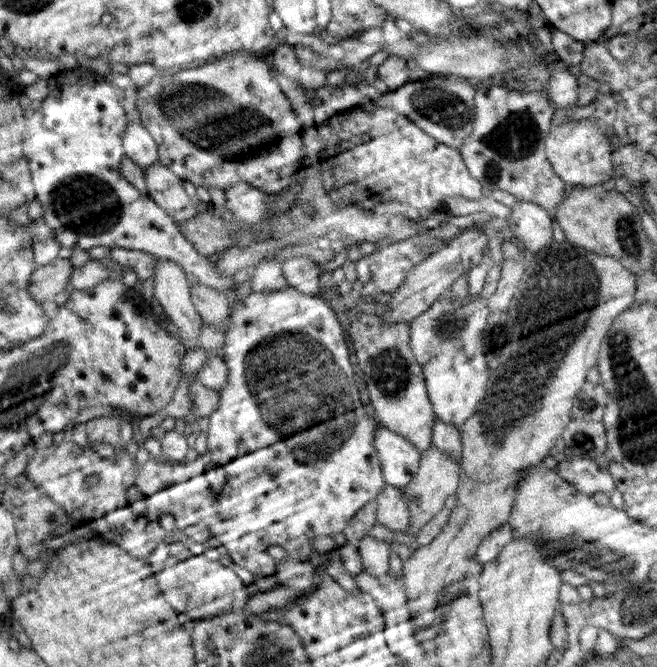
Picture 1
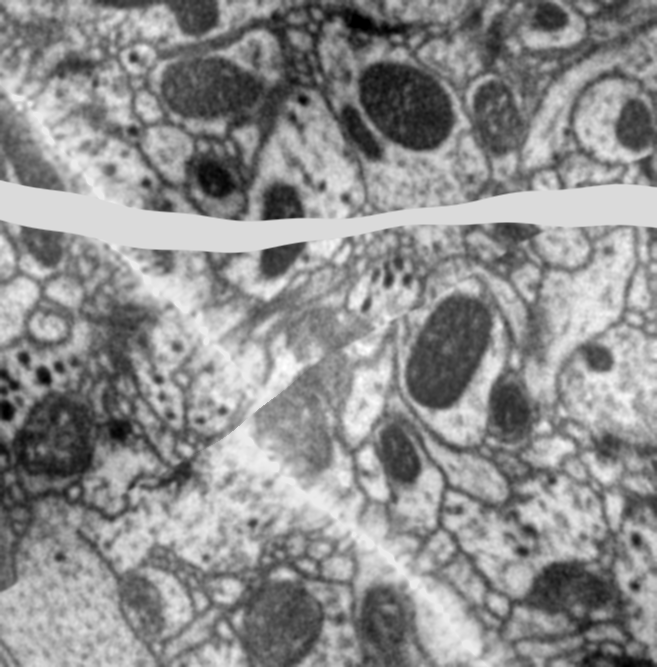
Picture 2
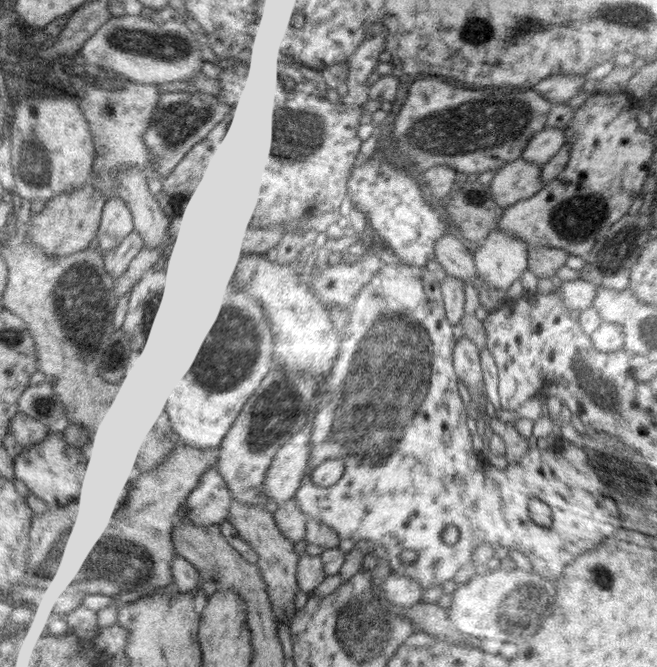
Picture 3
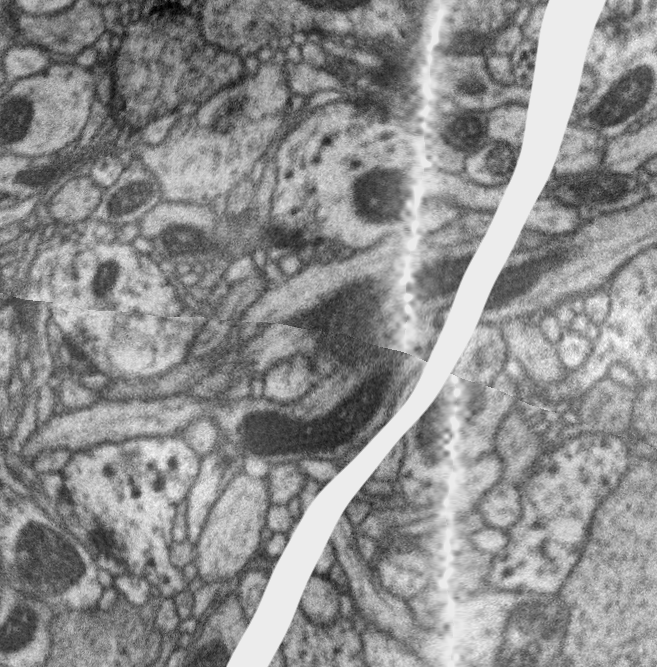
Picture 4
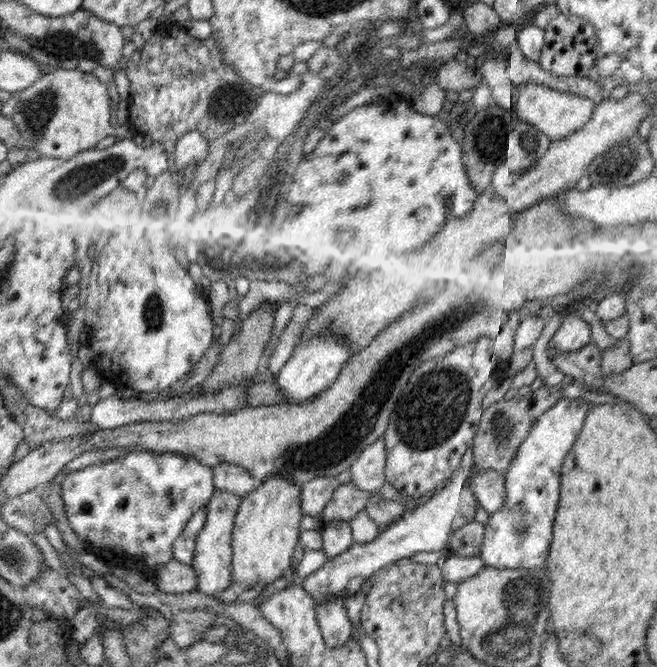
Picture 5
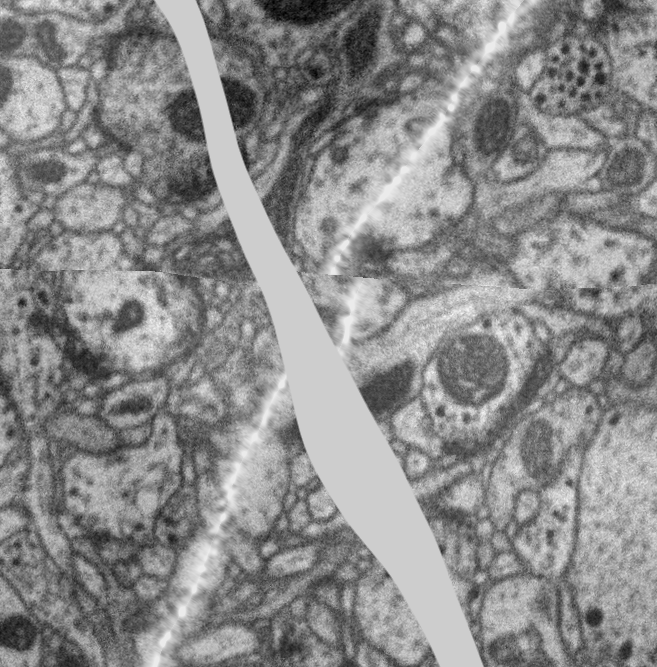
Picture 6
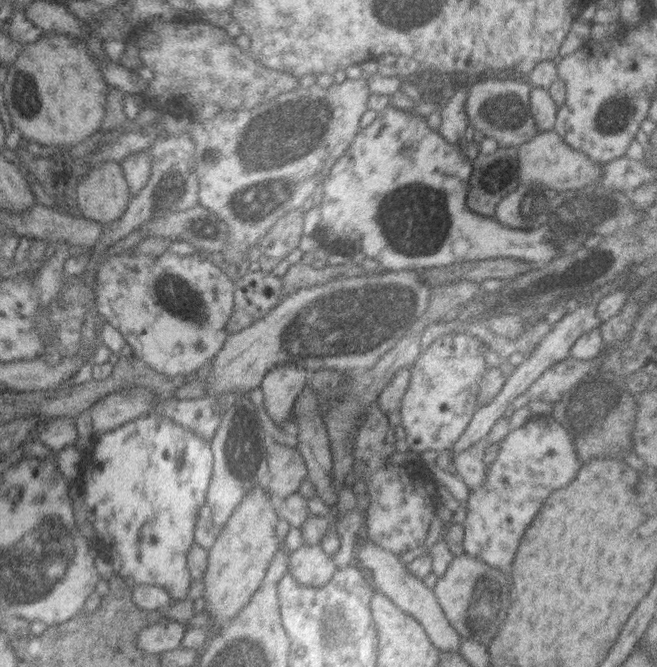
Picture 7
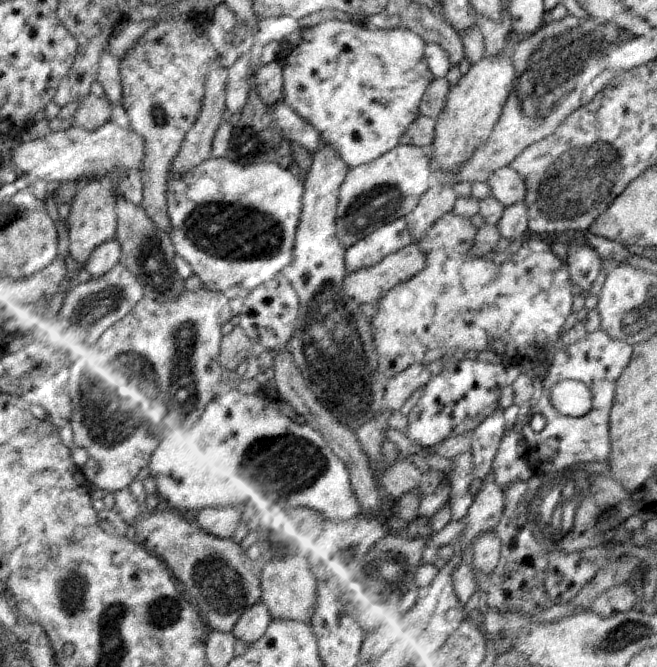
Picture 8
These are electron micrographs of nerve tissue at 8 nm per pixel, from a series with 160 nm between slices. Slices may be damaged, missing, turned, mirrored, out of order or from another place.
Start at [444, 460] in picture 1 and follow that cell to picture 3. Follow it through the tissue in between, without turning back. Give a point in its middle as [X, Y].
[278, 565]

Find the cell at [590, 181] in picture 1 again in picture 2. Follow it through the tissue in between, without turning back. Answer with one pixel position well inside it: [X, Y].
[615, 121]

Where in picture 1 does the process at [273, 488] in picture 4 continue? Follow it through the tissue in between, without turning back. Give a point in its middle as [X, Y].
[392, 514]

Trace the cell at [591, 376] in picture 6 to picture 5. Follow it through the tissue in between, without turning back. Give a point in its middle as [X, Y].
[573, 335]

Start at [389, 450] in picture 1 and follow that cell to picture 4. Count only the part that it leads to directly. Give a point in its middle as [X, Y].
[287, 382]

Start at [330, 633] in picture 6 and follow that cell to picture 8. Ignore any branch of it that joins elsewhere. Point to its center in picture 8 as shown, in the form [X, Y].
[509, 188]

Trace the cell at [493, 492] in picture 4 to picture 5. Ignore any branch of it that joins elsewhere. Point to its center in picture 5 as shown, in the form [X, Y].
[488, 488]

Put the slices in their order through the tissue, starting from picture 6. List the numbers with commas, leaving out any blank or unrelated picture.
6, 5, 4, 7, 8, 2, 3, 1

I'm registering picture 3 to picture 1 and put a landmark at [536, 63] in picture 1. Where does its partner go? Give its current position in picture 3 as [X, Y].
[96, 57]

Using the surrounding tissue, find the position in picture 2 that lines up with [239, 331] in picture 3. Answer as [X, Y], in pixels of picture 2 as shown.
[427, 341]

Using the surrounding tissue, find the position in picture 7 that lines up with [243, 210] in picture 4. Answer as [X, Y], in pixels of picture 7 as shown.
[289, 214]

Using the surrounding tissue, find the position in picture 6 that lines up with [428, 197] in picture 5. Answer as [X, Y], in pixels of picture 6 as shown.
[422, 197]

